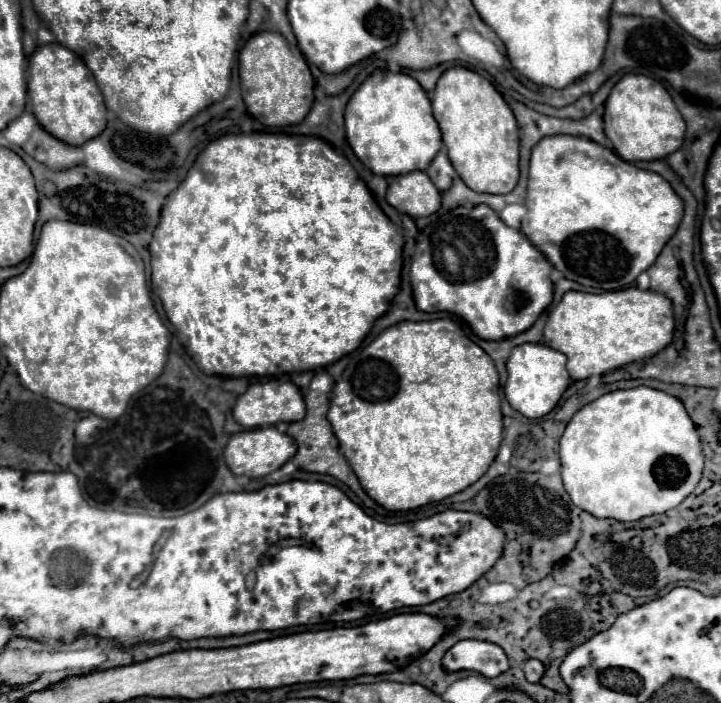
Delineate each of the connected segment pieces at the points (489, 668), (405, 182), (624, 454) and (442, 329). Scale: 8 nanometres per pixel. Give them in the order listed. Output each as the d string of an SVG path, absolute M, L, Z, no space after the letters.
M461 640L445 654L443 666L449 672L475 670L487 678L495 678L509 668L509 658L497 644L481 640Z
M411 172L389 178L387 202L399 212L419 218L431 216L441 208L441 194L425 172Z
M637 386L631 390L615 390L609 392L593 402L589 402L587 406L583 406L567 424L563 436L561 436L561 476L563 476L563 484L567 494L571 496L573 504L589 514L593 514L595 518L613 518L619 522L633 522L633 520L641 520L645 516L653 516L653 514L661 514L667 512L675 506L679 506L697 486L697 482L701 480L701 472L703 472L703 450L701 450L701 440L699 440L699 432L697 426L693 424L693 420L689 418L687 410L683 408L683 402L671 394L665 394L661 390L653 390L647 386Z
M451 318L399 322L349 360L333 388L327 420L363 490L383 508L405 512L457 494L487 472L503 438L502 399L493 360Z

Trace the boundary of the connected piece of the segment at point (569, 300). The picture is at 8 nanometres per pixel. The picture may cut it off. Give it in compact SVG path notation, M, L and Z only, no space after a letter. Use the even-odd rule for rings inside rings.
M637 286L615 292L601 292L601 294L571 290L549 312L549 320L543 330L543 342L549 348L559 350L567 356L567 370L573 380L585 380L593 374L605 374L625 364L631 364L639 358L649 358L661 352L667 344L671 344L673 330L675 330L675 320L673 320L671 300L659 292L639 290Z

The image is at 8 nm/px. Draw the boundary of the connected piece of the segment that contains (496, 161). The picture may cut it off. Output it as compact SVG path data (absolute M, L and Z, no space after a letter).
M455 66L441 74L431 102L449 160L461 180L475 192L509 194L519 180L519 126L495 86L481 74Z

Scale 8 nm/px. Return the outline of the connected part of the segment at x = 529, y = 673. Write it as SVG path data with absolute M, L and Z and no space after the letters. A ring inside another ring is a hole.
M539 660L525 662L525 676L529 682L539 682L545 674L545 664L539 664Z

